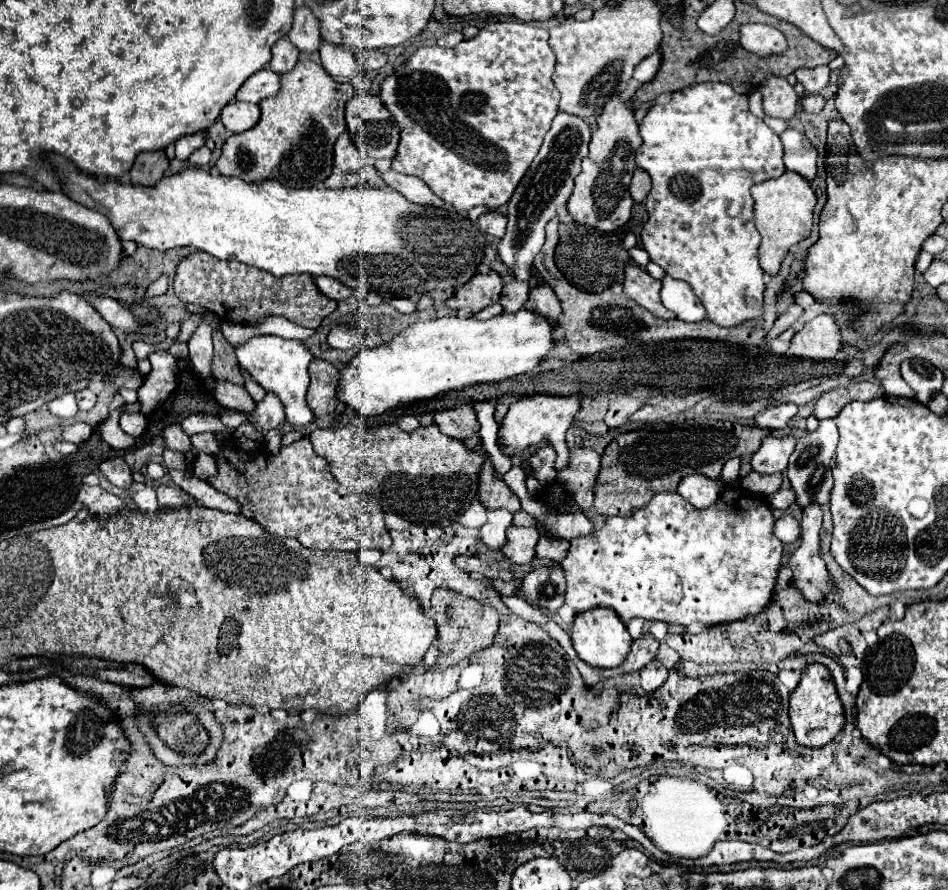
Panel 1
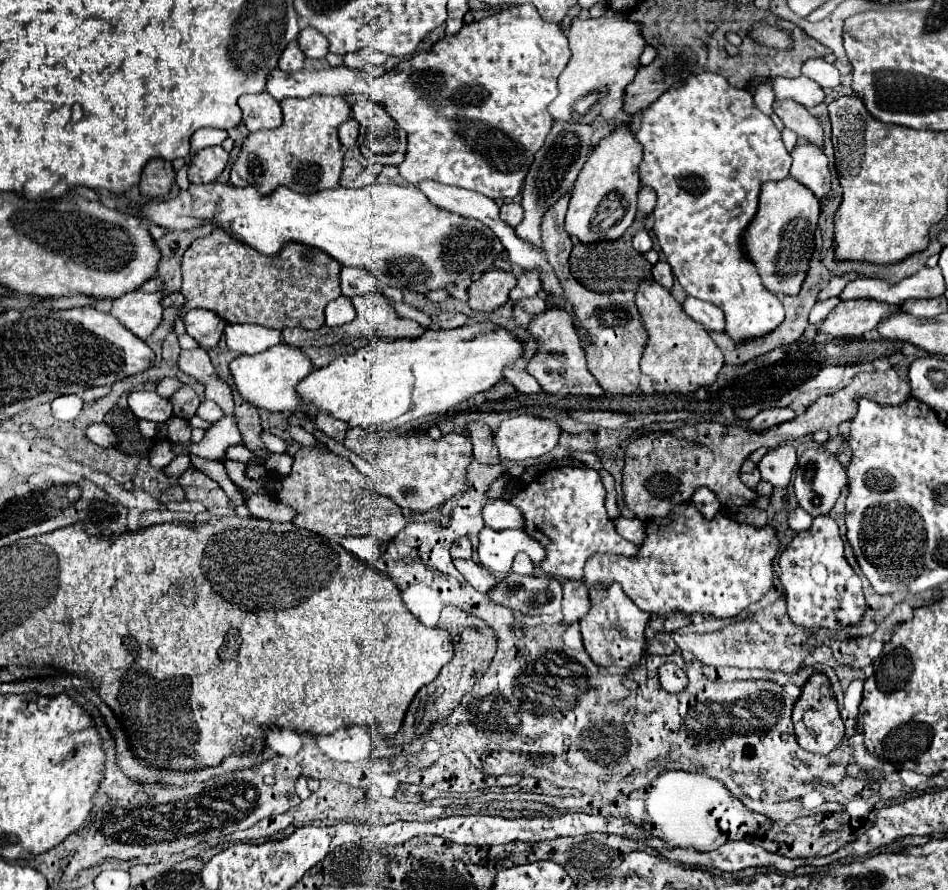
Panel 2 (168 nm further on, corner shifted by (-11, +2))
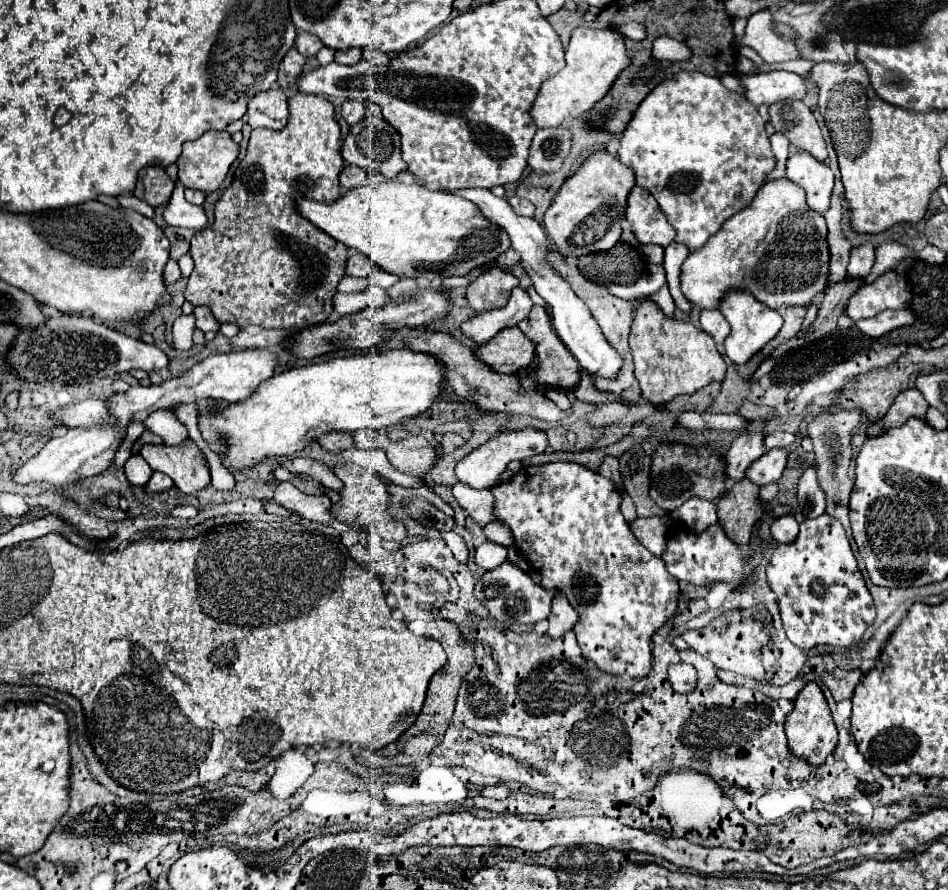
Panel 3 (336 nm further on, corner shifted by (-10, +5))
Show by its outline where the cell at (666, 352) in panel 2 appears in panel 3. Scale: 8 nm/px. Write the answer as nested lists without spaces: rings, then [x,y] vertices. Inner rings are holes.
[[[650,300],[640,302],[634,314],[630,350],[636,364],[634,374],[640,384],[640,400],[652,406],[668,402],[680,394],[694,394],[710,382],[724,382],[728,368],[712,336],[688,322],[666,318]]]

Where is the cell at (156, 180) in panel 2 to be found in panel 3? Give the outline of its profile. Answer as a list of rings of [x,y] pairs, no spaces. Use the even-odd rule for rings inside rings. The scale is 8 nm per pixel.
[[[148,166],[142,172],[138,172],[138,184],[134,194],[148,202],[150,206],[162,206],[170,200],[170,194],[174,190],[174,182],[168,178],[164,168],[160,166]]]

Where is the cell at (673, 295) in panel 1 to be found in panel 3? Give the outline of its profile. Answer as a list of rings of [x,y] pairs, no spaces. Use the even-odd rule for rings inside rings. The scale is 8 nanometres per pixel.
[[[702,310],[700,312],[700,324],[706,334],[714,338],[714,342],[724,342],[726,336],[730,334],[730,324],[718,310]]]

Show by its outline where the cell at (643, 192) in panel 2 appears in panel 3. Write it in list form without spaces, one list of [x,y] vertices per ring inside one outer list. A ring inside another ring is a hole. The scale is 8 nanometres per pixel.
[[[634,186],[628,194],[624,218],[632,224],[632,232],[640,244],[668,246],[676,238],[654,196],[640,186]]]

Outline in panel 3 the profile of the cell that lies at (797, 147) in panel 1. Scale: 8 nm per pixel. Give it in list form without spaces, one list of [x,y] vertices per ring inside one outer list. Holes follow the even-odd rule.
[[[796,152],[786,162],[786,178],[804,188],[806,204],[824,214],[830,208],[830,194],[834,186],[832,170],[806,152]]]

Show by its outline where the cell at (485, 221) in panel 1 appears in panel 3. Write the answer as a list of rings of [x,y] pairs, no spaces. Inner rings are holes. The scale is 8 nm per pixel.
[[[510,196],[508,198],[508,204],[512,206],[512,210],[520,216],[534,216],[534,204],[524,200],[524,198],[518,198],[518,196]]]

